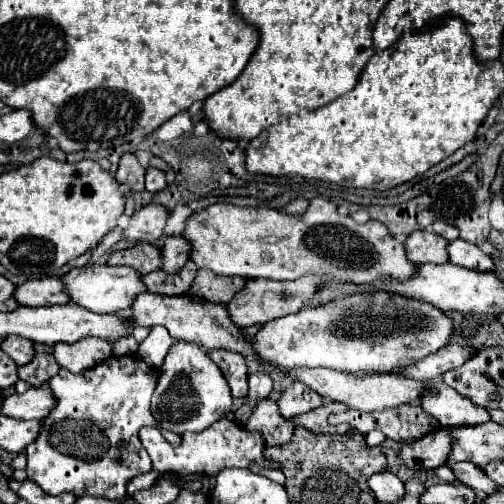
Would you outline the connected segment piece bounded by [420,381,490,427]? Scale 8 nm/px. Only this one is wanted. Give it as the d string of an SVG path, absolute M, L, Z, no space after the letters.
M442 381L432 385L432 389L420 399L420 405L436 417L442 427L480 425L490 421L490 413L486 409L474 405L468 397L462 397Z

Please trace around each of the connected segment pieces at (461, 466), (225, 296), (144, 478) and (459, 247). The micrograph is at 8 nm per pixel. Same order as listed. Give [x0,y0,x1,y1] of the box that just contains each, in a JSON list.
[[450,463,498,493],[188,269,246,303],[128,471,158,497],[448,239,494,271]]

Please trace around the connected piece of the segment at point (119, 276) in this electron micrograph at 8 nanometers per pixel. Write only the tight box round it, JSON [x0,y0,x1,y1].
[62,265,146,313]

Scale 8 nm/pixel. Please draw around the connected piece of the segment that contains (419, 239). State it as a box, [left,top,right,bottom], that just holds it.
[404,231,448,265]

